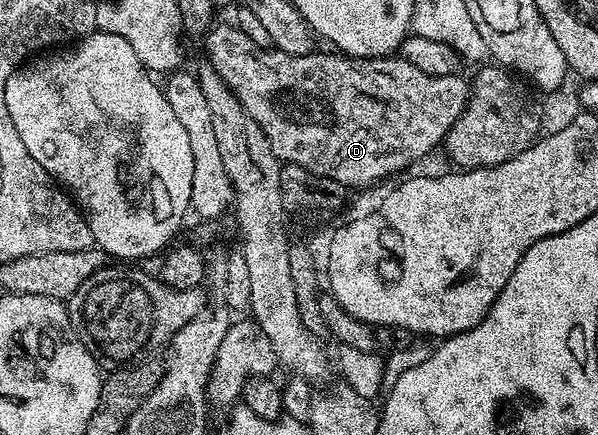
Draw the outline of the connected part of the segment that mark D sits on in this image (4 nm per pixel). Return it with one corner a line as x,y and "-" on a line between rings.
213,25
211,65
262,128
281,163
293,162
312,174
338,180
343,186
368,186
424,158
448,137
450,128
468,107
470,82
460,72
430,75
403,56
353,58
339,52
332,54
287,54
268,46
259,46
239,26

